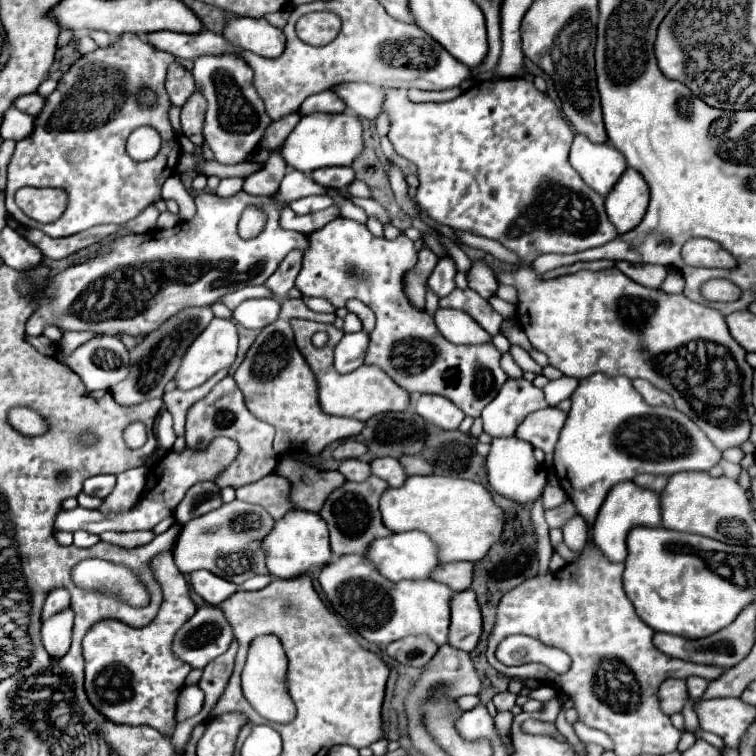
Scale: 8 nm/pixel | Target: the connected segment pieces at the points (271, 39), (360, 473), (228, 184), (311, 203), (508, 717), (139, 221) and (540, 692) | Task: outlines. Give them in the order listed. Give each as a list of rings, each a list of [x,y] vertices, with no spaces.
[[[231,16],[225,22],[223,36],[245,48],[253,54],[275,58],[285,50],[285,34],[283,30],[271,26],[265,18],[249,18],[249,16]]]
[[[351,458],[351,460],[343,460],[341,462],[339,472],[351,482],[363,482],[363,480],[367,480],[371,476],[371,466],[369,466],[369,462]]]
[[[223,178],[215,194],[221,198],[227,198],[227,196],[237,194],[241,190],[241,186],[243,186],[243,178]]]
[[[305,196],[305,198],[293,200],[293,202],[289,204],[289,208],[291,208],[295,214],[311,214],[311,212],[329,208],[331,204],[333,204],[333,200],[331,200],[329,196]]]
[[[497,710],[495,724],[497,724],[497,730],[499,730],[499,734],[503,734],[503,740],[507,744],[509,744],[509,728],[511,728],[511,722],[513,722],[513,714],[509,710]]]
[[[149,206],[147,208],[147,212],[145,212],[147,216],[139,216],[139,218],[135,218],[135,220],[131,220],[131,230],[135,232],[135,234],[141,234],[141,232],[151,232],[151,230],[155,230],[155,222],[157,222],[157,208],[155,206]]]
[[[543,684],[543,686],[539,686],[537,689],[530,692],[530,699],[539,700],[541,702],[549,701],[550,699],[556,696],[556,691],[551,688],[551,686],[547,686]]]

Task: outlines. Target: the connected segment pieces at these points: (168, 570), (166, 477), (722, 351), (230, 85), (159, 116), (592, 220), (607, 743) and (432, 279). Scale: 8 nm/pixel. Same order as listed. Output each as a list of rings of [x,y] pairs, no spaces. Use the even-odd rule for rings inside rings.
[[[159,554],[151,562],[155,576],[163,588],[163,604],[157,618],[145,628],[129,628],[123,622],[111,628],[115,620],[95,622],[83,638],[85,658],[85,692],[93,708],[113,724],[139,726],[147,724],[159,732],[173,734],[175,702],[185,686],[191,670],[189,664],[179,660],[173,650],[175,632],[195,614],[197,606],[189,596],[189,584],[173,562],[171,554]]]
[[[219,436],[215,440],[209,442],[209,446],[205,448],[189,448],[185,446],[181,452],[169,450],[157,464],[153,464],[147,472],[147,482],[145,488],[139,496],[139,500],[127,510],[127,512],[117,512],[117,514],[103,514],[99,510],[87,510],[77,506],[75,510],[61,510],[57,520],[55,520],[55,532],[59,530],[67,530],[67,532],[77,532],[77,530],[85,530],[91,534],[101,534],[105,530],[113,530],[113,532],[133,532],[133,530],[153,530],[155,524],[159,524],[161,520],[173,516],[177,504],[183,500],[185,492],[197,484],[197,482],[205,482],[205,480],[215,480],[239,454],[239,444],[231,438]]]
[[[521,266],[497,274],[497,282],[517,288],[517,322],[525,330],[531,346],[543,352],[549,364],[559,368],[565,376],[581,380],[595,372],[605,372],[607,376],[623,374],[631,380],[645,378],[653,386],[669,392],[675,400],[675,408],[687,414],[719,450],[749,440],[751,416],[755,414],[751,404],[753,368],[745,360],[747,352],[729,334],[721,312],[697,304],[683,294],[667,294],[659,288],[641,286],[617,268],[597,272],[579,270],[577,274],[543,280],[531,266]]]
[[[203,56],[195,60],[193,78],[197,90],[209,102],[205,116],[205,142],[219,164],[235,165],[253,154],[267,126],[273,122],[253,88],[253,70],[239,56]]]
[[[123,34],[119,42],[115,42],[109,48],[97,48],[91,54],[85,54],[79,62],[75,62],[69,72],[61,78],[57,90],[47,98],[47,104],[43,112],[35,118],[35,132],[17,142],[13,158],[7,166],[7,212],[25,228],[37,228],[45,232],[51,238],[65,238],[73,236],[77,232],[83,232],[97,224],[125,224],[137,212],[145,208],[145,204],[153,204],[161,198],[161,186],[167,180],[167,176],[173,176],[177,172],[177,162],[181,156],[181,146],[177,144],[177,136],[169,122],[169,108],[171,100],[165,92],[165,74],[169,64],[173,64],[175,56],[163,50],[157,50],[155,46],[139,40],[135,34]],[[147,86],[157,92],[159,100],[155,108],[141,108],[137,104],[137,92]],[[149,124],[159,130],[163,138],[161,152],[147,162],[135,162],[131,156],[127,156],[125,142],[127,136],[143,126]],[[23,186],[51,186],[61,188],[67,192],[67,208],[61,214],[61,218],[54,223],[39,224],[35,220],[25,218],[21,210],[15,206],[15,192]]]
[[[503,78],[503,80],[497,80],[497,82],[481,82],[473,88],[469,88],[467,92],[463,92],[461,96],[457,96],[455,100],[441,102],[441,104],[433,104],[433,102],[413,104],[413,102],[407,100],[407,90],[385,90],[383,112],[389,112],[389,118],[391,118],[391,130],[389,130],[387,136],[389,136],[395,152],[417,166],[419,186],[417,186],[415,202],[417,202],[419,208],[423,208],[423,212],[431,220],[435,220],[443,226],[455,228],[455,230],[463,230],[463,232],[471,232],[471,234],[485,236],[485,238],[491,238],[491,240],[499,240],[505,248],[513,250],[521,258],[521,264],[531,264],[537,256],[547,254],[547,252],[575,254],[575,252],[581,252],[581,250],[587,250],[587,248],[607,244],[609,240],[617,238],[617,228],[613,228],[611,220],[607,218],[603,196],[597,194],[593,188],[589,188],[583,182],[583,178],[577,174],[577,170],[573,170],[573,166],[569,164],[569,148],[571,148],[571,142],[575,138],[575,132],[561,118],[555,102],[549,100],[545,94],[541,94],[533,86],[533,82],[527,82],[527,80],[521,80],[521,78]]]
[[[575,722],[573,724],[573,730],[575,730],[575,734],[579,736],[581,742],[593,742],[593,744],[603,746],[605,750],[613,750],[613,740],[605,732],[595,730],[595,728],[589,728],[583,722]]]
[[[441,256],[437,260],[437,266],[431,272],[427,284],[437,292],[439,298],[443,298],[443,296],[447,296],[449,292],[455,290],[455,274],[457,274],[455,262],[449,256]]]

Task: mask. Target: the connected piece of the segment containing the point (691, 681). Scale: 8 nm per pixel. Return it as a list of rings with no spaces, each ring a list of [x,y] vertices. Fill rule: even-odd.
[[[691,676],[687,678],[687,686],[689,686],[689,696],[691,698],[701,698],[703,692],[707,690],[707,680],[705,678],[697,678],[697,676]]]

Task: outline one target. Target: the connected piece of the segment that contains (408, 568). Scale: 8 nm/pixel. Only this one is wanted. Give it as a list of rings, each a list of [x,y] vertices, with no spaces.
[[[401,532],[393,534],[389,538],[379,538],[369,546],[367,558],[373,560],[379,568],[379,572],[391,580],[391,582],[401,582],[401,580],[425,580],[431,576],[431,572],[441,564],[439,560],[439,546],[425,534],[425,532]]]

